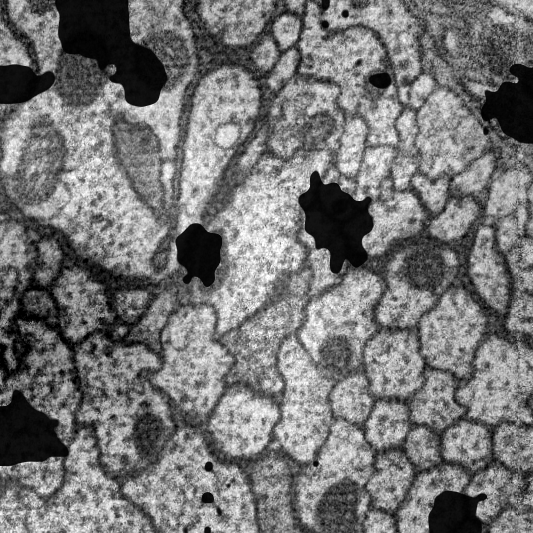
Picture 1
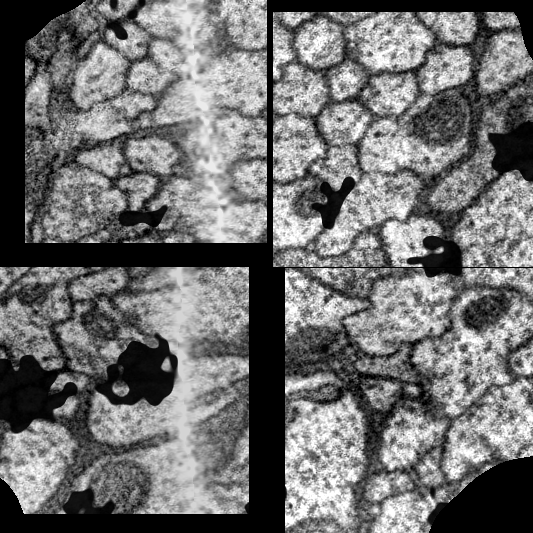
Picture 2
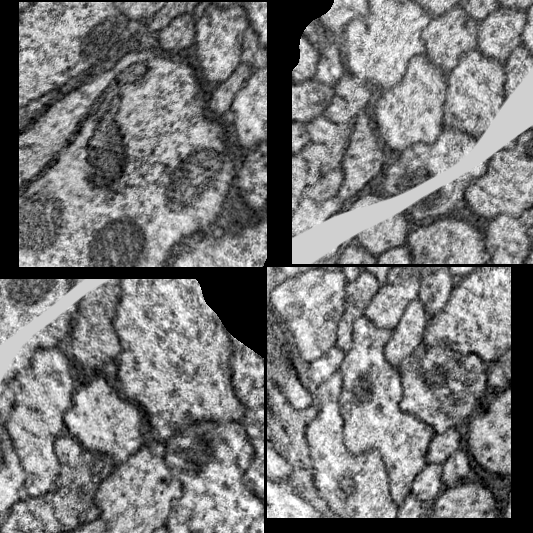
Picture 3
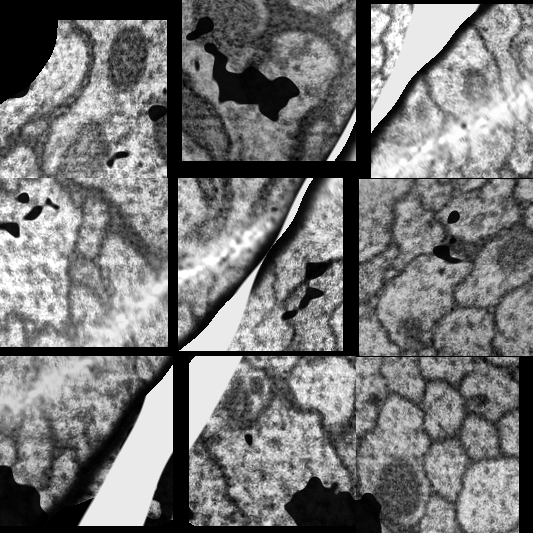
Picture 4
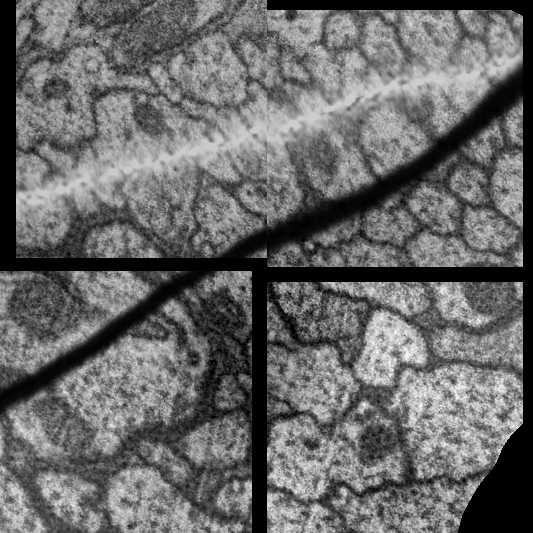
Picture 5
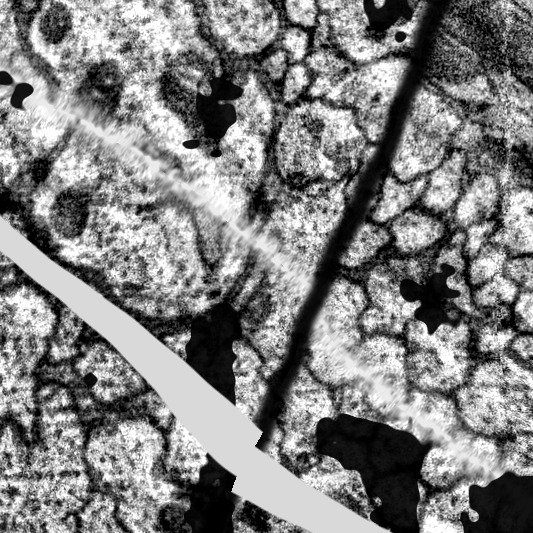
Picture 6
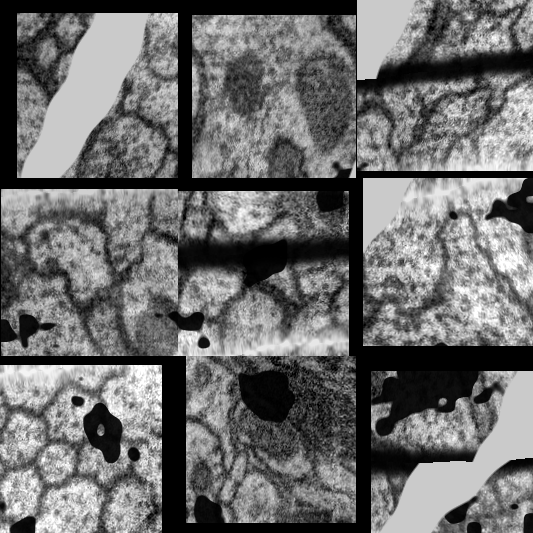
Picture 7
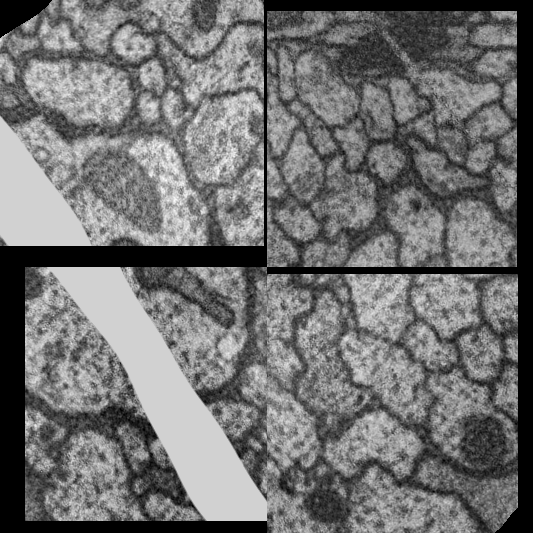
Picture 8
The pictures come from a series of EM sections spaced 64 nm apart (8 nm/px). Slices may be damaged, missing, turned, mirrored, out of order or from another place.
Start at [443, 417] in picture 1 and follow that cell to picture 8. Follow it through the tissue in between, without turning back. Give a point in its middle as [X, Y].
[508, 303]

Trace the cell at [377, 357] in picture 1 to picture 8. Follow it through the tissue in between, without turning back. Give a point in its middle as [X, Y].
[449, 301]

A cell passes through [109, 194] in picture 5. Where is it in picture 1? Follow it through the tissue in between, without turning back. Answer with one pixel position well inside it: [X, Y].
[288, 65]

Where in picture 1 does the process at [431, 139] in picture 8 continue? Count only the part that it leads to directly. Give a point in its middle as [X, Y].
[510, 230]

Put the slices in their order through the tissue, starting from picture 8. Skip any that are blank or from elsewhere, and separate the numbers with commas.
8, 7, 6, 5, 4, 3, 2, 1

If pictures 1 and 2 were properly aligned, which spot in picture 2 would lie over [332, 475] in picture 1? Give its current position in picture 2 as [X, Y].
[409, 149]

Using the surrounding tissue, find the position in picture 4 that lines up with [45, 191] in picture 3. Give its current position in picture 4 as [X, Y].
[228, 46]

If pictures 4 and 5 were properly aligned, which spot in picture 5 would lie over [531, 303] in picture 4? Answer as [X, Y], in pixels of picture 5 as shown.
[378, 144]

